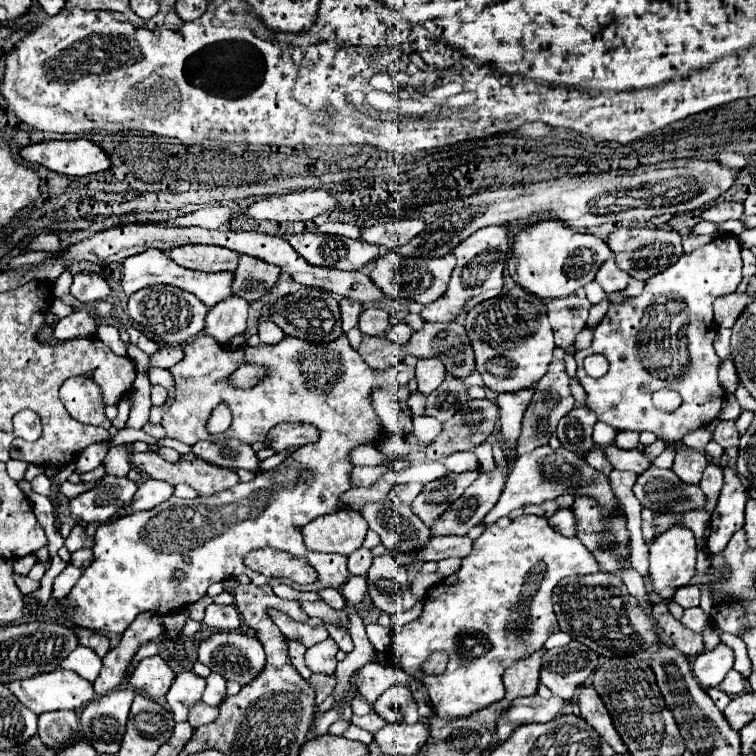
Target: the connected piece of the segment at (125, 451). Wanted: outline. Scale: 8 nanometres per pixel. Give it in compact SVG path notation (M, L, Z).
M116 446L110 448L104 462L102 462L106 474L112 476L126 476L130 470L130 446Z

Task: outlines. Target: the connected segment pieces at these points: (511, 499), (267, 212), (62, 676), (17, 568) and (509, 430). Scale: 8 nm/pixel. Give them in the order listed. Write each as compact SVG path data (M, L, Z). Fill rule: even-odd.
M540 446L530 454L522 454L514 460L512 472L508 476L506 488L498 500L498 504L492 508L492 512L486 514L486 520L482 520L482 526L492 526L500 516L508 516L514 508L520 508L524 504L542 504L544 500L554 500L562 494L574 494L574 496L590 496L598 500L602 508L602 518L612 520L616 514L622 514L622 504L618 504L618 498L614 496L610 488L608 476L594 470L586 460L584 454L570 452L566 448L552 450L550 446Z
M300 190L300 192L262 198L250 204L246 214L254 220L294 222L294 220L310 220L338 206L340 204L332 196L328 196L324 190Z
M62 668L32 676L32 678L24 678L24 680L14 680L10 682L10 692L34 714L52 712L52 710L76 710L80 706L86 706L90 700L94 700L92 682L80 678L76 672L62 670Z
M30 554L30 556L22 556L22 558L14 560L14 572L26 576L34 564L36 564L36 556L34 556L34 554Z
M526 388L526 390L520 390L520 392L514 392L514 394L500 394L496 404L500 408L500 434L506 442L506 448L504 448L504 454L506 454L506 460L510 458L516 458L514 454L514 444L518 440L518 432L522 428L522 416L532 400L532 388Z

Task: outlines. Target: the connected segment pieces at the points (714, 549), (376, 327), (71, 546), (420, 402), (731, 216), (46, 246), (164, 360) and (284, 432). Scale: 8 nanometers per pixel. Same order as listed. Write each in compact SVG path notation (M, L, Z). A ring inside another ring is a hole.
M734 472L724 474L724 488L718 500L718 506L710 520L710 536L706 548L710 554L722 552L730 542L730 536L744 526L744 504L746 504L746 486Z
M366 308L360 314L360 322L358 328L364 336L384 336L386 330L390 328L390 316L380 310L380 308Z
M76 524L76 526L72 528L68 540L66 540L66 548L68 548L70 552L76 552L76 550L80 550L80 548L94 548L94 542L96 542L96 540L86 534L86 526Z
M418 390L412 392L410 398L408 398L408 406L410 406L412 414L420 414L424 410L424 402L426 402L426 398L424 398L422 392L418 392Z
M716 202L714 206L710 206L702 212L702 218L708 222L722 224L726 220L738 220L742 216L742 212L744 212L744 208L740 202Z
M44 232L40 234L36 240L30 242L30 250L50 250L50 252L60 252L60 240L56 234Z
M164 346L156 354L150 356L150 366L160 366L160 368L172 368L178 364L184 356L184 350L180 346Z
M278 424L268 432L266 446L274 448L276 452L286 450L286 448L298 448L310 442L316 442L320 436L318 428L314 424Z

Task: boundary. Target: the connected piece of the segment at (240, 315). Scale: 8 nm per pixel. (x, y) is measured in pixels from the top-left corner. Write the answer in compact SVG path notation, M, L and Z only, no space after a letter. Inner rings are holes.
M238 296L218 302L206 316L204 332L220 344L228 344L234 336L244 334L250 304Z

